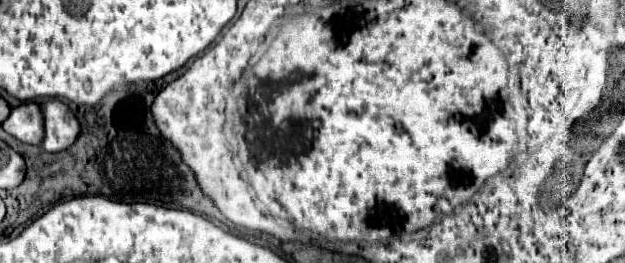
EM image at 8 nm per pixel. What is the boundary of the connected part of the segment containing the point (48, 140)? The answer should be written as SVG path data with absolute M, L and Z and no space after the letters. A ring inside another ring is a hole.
M61 101L43 103L43 125L45 125L45 137L41 141L41 147L49 153L67 149L79 135L79 121L75 119L73 111L65 107Z

